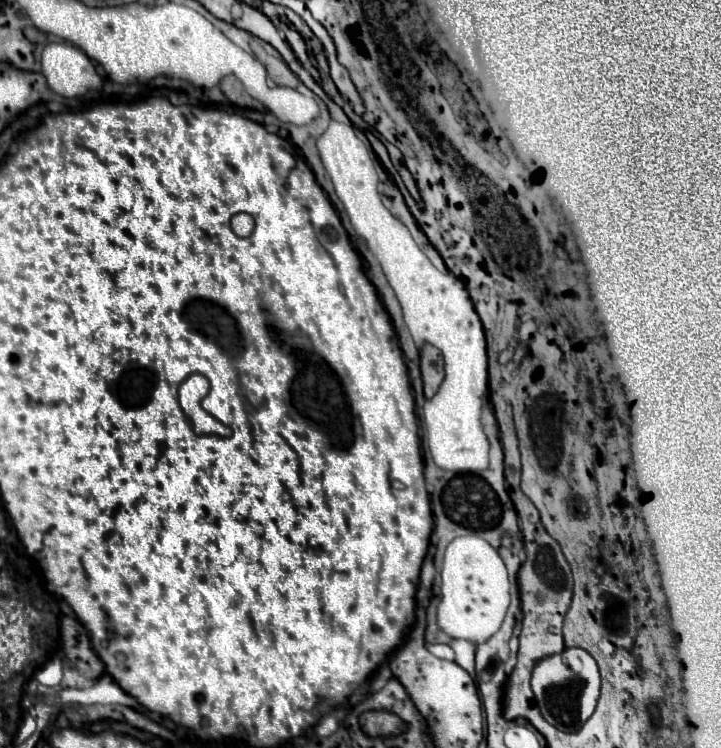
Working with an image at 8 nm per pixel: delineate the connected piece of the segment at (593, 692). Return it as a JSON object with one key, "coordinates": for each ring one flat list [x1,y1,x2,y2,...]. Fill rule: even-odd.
{"coordinates":[[565,648,559,654,545,656,533,668,531,688,545,720,565,732,575,732,593,714,599,698,599,668,593,656,583,648]]}

